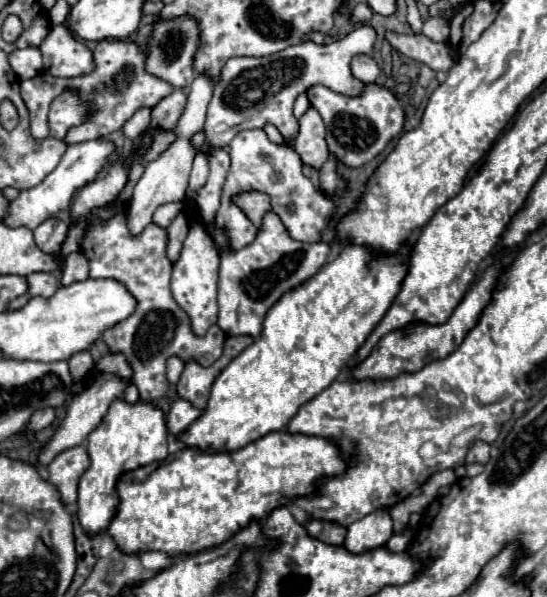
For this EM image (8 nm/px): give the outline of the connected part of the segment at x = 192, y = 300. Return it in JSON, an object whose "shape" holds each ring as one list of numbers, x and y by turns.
{"shape":[[193,221,189,225,187,239,183,241,179,259,173,265,173,277,171,277,171,291,175,301,189,313,193,331,197,335,205,335,207,329,217,321,217,273,219,273,219,251,209,239,209,233,205,231,203,223]]}

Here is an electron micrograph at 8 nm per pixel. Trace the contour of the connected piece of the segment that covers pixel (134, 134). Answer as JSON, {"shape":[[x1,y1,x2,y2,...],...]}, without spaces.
{"shape":[[141,108,137,115,133,115,123,126,124,135,129,139,136,139,146,129,151,121,151,109]]}

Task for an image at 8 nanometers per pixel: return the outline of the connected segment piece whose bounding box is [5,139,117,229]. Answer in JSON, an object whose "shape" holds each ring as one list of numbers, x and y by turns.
{"shape":[[93,139,93,141,81,141,81,143,75,143,75,145,68,145,61,163,57,165,57,169,53,173,49,173,43,179,43,183,39,183,33,189,21,191,19,197,15,201,11,201,5,223,9,223,9,227,25,225,29,229,35,229,45,219,49,219,49,217,57,215,59,211,67,209,69,201,73,199,73,195,83,185,95,181,97,173,107,165,107,161,115,153,115,149,117,149,117,145,113,141,107,141,107,139]]}

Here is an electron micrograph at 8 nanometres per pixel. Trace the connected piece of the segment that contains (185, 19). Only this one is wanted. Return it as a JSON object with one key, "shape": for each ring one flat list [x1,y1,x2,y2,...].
{"shape":[[181,15,173,19,157,19,153,23,151,41,147,47,147,59,145,59,145,71,171,83,175,89,185,89,195,79,193,69,193,57,199,49,199,23,195,17]]}

